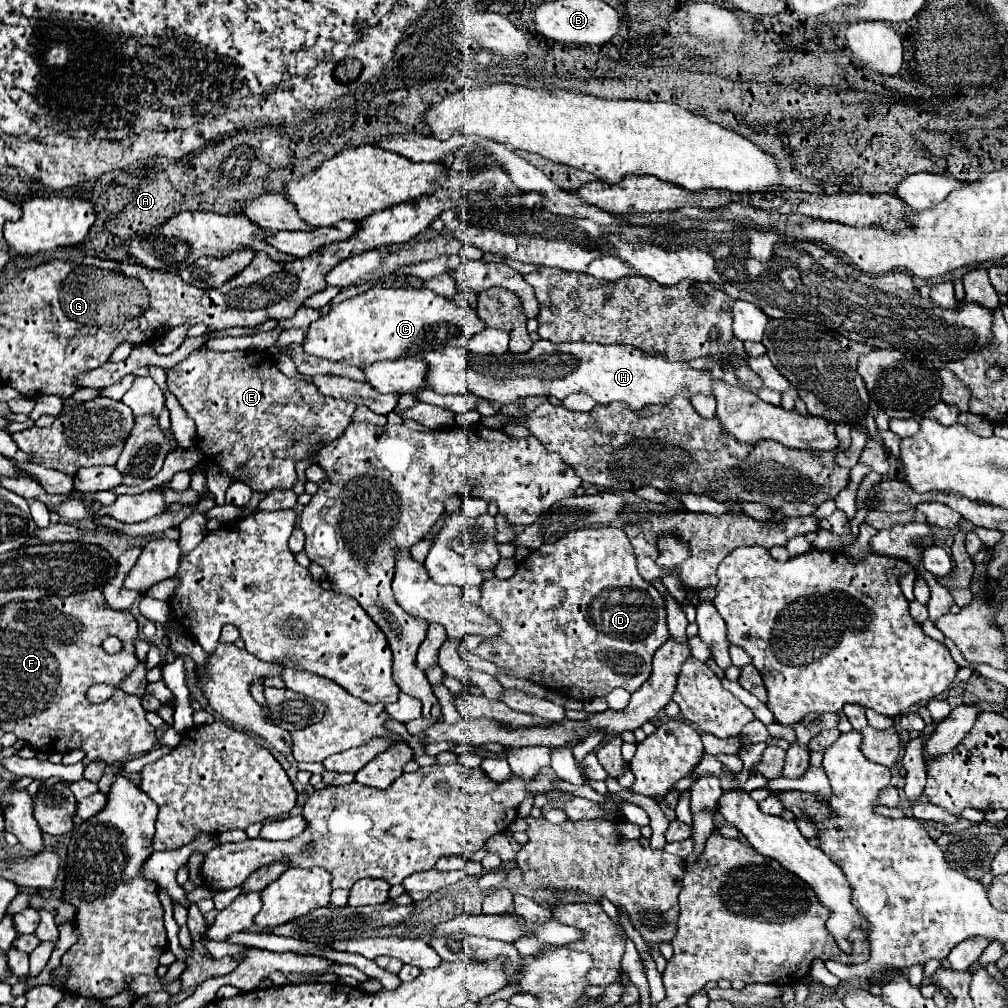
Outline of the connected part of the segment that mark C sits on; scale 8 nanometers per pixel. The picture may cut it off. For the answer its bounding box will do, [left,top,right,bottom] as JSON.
[305,289,485,365]

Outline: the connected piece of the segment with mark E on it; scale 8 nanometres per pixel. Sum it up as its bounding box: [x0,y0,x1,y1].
[167,347,355,493]

